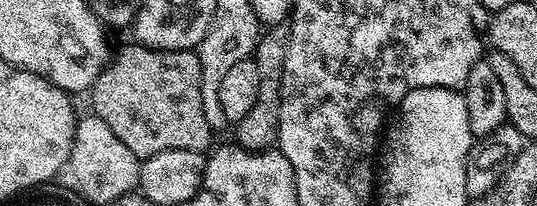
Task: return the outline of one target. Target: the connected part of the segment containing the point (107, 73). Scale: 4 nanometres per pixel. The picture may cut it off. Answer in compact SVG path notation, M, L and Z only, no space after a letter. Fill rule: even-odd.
M132 41L129 47L111 56L108 66L92 84L91 110L102 117L106 125L110 125L114 137L118 137L118 141L122 141L122 145L126 145L126 149L130 149L130 153L134 153L141 161L170 149L190 149L204 153L209 150L208 142L214 138L214 132L202 109L201 85L200 56L195 50L159 51L157 47L145 47Z

